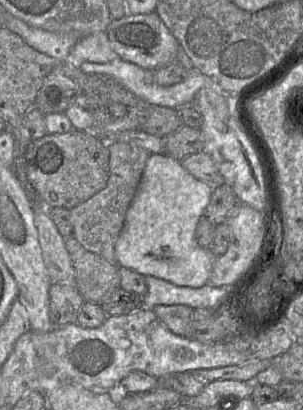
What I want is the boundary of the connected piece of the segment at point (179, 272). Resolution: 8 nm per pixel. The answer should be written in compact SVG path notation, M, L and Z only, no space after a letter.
M166 153L150 154L115 244L115 263L144 276L153 276L177 286L199 288L208 283L213 257L209 248L200 247L195 240L199 219L210 201L212 187L196 179L181 165L180 161Z

